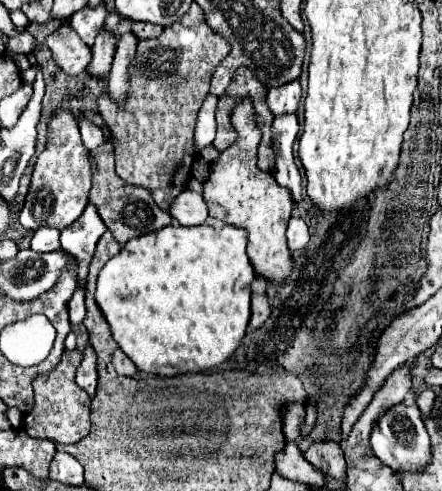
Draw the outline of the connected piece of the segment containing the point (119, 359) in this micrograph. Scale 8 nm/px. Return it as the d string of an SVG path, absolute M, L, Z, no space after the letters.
M118 347L118 349L114 351L114 355L112 355L112 365L114 365L114 369L116 369L120 375L134 375L134 373L138 373L136 365L130 363L130 359L120 351L120 347Z

